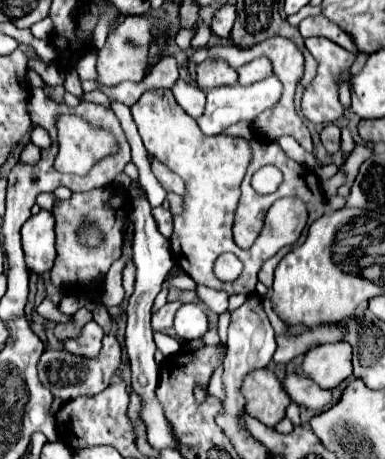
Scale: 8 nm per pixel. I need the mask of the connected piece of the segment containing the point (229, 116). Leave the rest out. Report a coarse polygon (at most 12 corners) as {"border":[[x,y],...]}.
{"border":[[272,75],[248,87],[214,87],[198,117],[204,135],[252,123],[278,103],[282,83]]}

